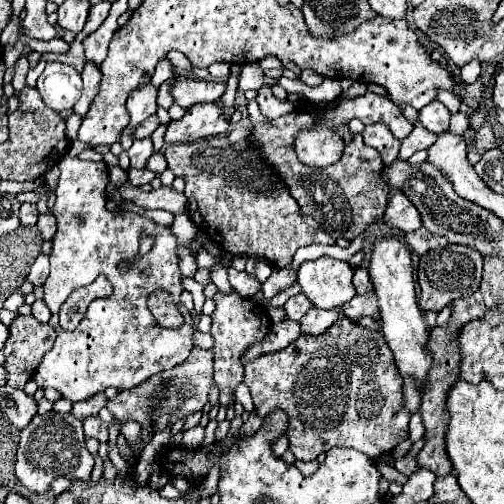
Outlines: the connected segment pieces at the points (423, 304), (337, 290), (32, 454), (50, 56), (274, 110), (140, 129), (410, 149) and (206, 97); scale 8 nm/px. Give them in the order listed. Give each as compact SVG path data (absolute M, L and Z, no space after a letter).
M448 244L442 250L432 250L420 258L418 264L418 284L420 284L420 298L418 304L424 312L440 312L450 302L470 296L480 288L482 280L482 256L460 244Z
M322 256L312 262L304 262L298 272L302 292L324 310L332 310L350 302L356 294L352 284L354 268L346 262Z
M36 414L32 422L20 432L20 444L16 452L16 476L18 480L34 492L44 492L50 488L56 476L64 476L68 480L90 478L94 456L84 446L82 422L72 414Z
M74 40L71 44L70 50L66 54L46 53L42 55L42 60L45 62L59 61L65 63L82 74L86 57L82 43Z
M262 86L262 88L258 90L256 102L260 104L260 110L262 110L262 114L264 114L268 120L276 120L276 118L288 114L288 112L294 108L292 102L288 102L288 100L278 100L278 98L272 94L272 88L270 88L270 86Z
M152 114L150 118L146 118L144 122L140 122L140 124L134 128L132 138L134 138L134 140L138 140L138 138L148 138L156 128L158 128L158 116Z
M418 122L414 126L414 130L410 132L410 136L402 140L402 148L400 148L398 159L408 160L414 152L426 150L428 146L432 146L436 142L436 138L438 138L436 134L424 130L424 126L420 126L420 122Z
M182 76L176 78L170 86L170 94L174 98L174 104L182 106L184 110L198 104L198 102L216 102L224 94L224 84L222 82L206 82L206 80L196 80L192 76Z

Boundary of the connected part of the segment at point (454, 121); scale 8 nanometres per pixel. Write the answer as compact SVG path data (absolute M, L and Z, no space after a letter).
M461 112L451 116L449 130L460 137L464 137L465 131L469 128L468 118Z

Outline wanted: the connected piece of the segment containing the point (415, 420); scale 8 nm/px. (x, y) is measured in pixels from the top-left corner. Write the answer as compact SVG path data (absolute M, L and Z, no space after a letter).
M416 412L416 414L412 414L412 418L410 418L410 440L412 440L412 442L416 442L416 440L420 440L422 436L424 436L422 414L420 414L420 412Z

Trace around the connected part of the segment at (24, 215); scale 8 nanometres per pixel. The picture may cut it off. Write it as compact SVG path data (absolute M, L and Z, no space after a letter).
M22 204L22 208L20 208L20 224L22 226L34 226L36 220L38 220L36 204Z

